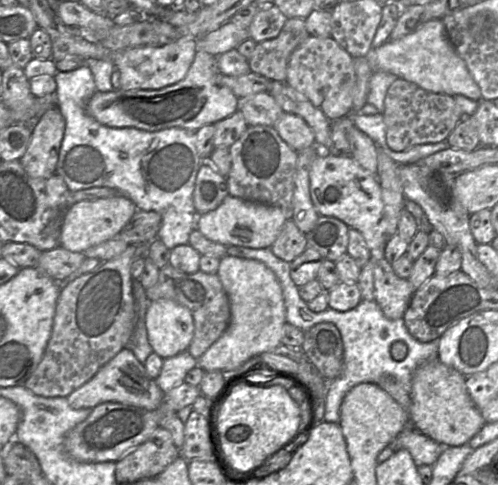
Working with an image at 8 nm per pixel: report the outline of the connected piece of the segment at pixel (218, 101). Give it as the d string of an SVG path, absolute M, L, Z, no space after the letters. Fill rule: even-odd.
M198 49L186 76L177 83L157 90L96 91L87 104L87 112L102 125L112 128L159 131L177 127L196 131L238 110L239 98L228 87L217 83L217 74L216 57Z

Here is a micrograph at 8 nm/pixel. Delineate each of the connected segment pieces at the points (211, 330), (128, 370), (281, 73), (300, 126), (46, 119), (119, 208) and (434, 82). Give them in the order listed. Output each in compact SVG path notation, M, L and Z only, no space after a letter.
M169 263L159 269L157 283L146 289L150 302L169 299L187 307L194 321L194 335L187 351L199 359L205 351L224 333L230 322L230 301L216 273L205 273L198 270L188 274L181 272Z
M123 348L85 384L70 393L66 399L73 409L93 409L105 402L116 402L131 405L146 410L159 407L164 392L159 388L155 379L151 378L144 365L138 361L129 348Z
M287 19L277 37L256 44L248 59L251 72L285 82L292 52L309 36L304 19Z
M283 112L273 127L296 152L316 145L314 131L298 115Z
M52 106L31 125L31 129L29 145L19 162L30 177L46 179L56 172L65 119L59 108Z
M124 195L96 200L84 200L71 205L61 228L60 247L71 252L84 252L90 247L116 237L133 219L138 209Z
M442 19L430 20L413 33L397 40L388 40L372 48L366 57L374 72L392 73L430 92L482 100L481 90L469 73L465 61L450 42Z

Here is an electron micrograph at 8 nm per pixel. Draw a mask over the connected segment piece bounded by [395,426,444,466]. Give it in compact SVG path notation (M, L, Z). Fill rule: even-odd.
M406 427L395 438L398 449L406 449L416 466L432 466L443 451L444 446L420 433L414 427Z

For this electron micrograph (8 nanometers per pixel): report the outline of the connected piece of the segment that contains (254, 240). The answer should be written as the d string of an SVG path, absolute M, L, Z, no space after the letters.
M228 195L215 210L197 216L195 229L207 239L227 247L241 246L261 249L271 247L286 221L284 213L277 206Z

